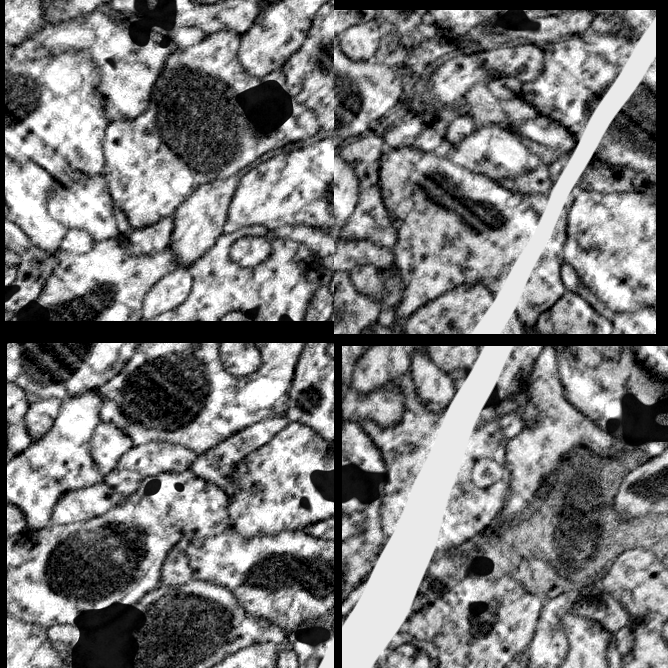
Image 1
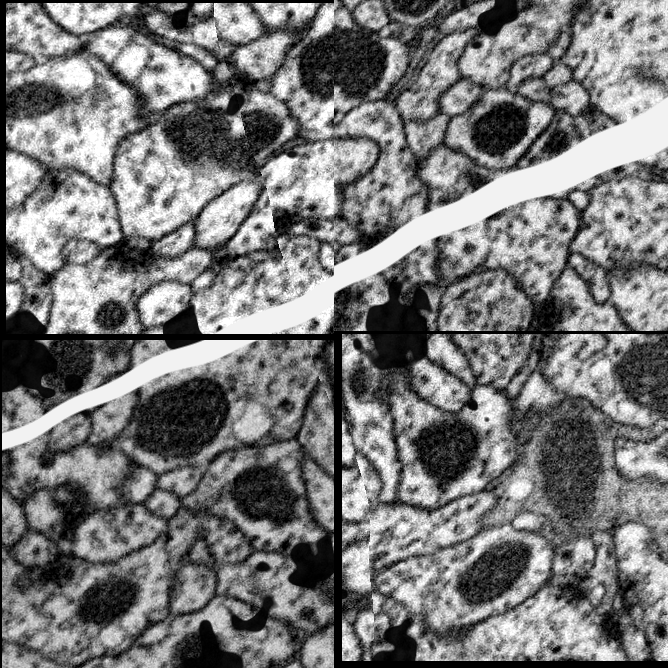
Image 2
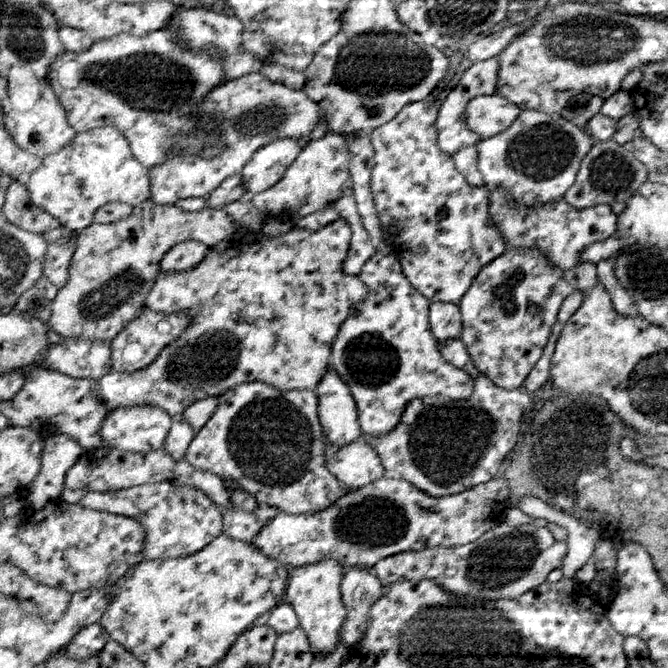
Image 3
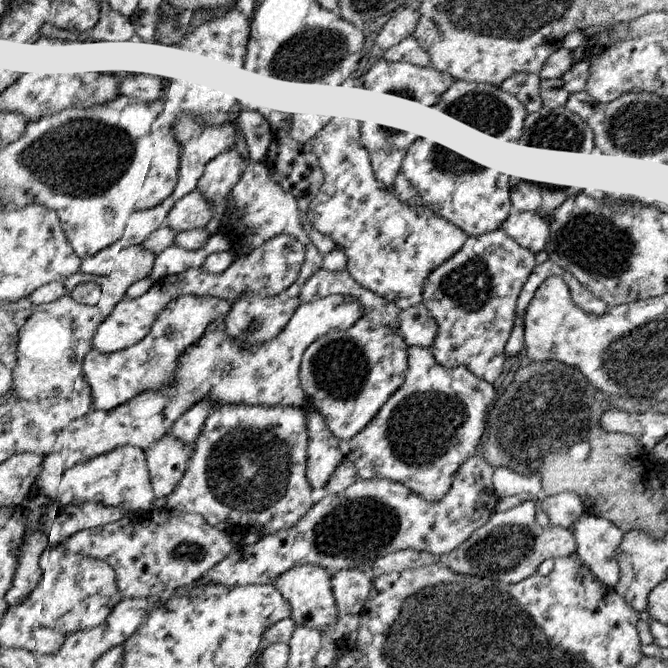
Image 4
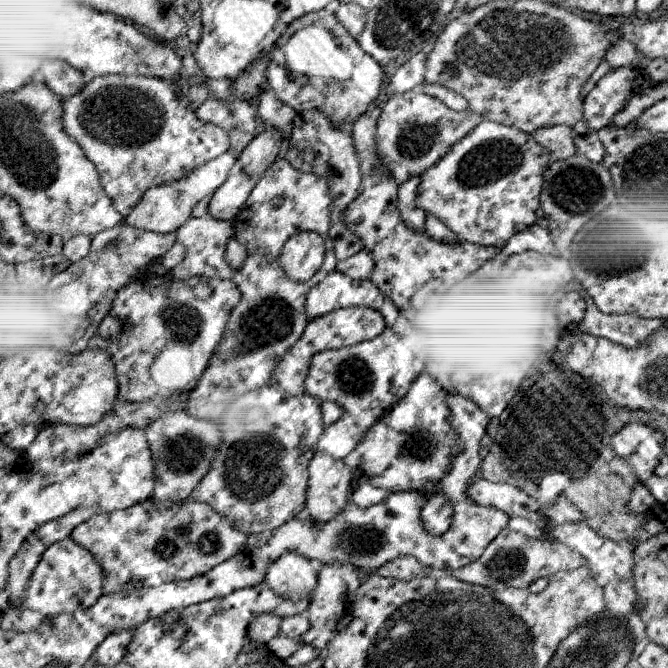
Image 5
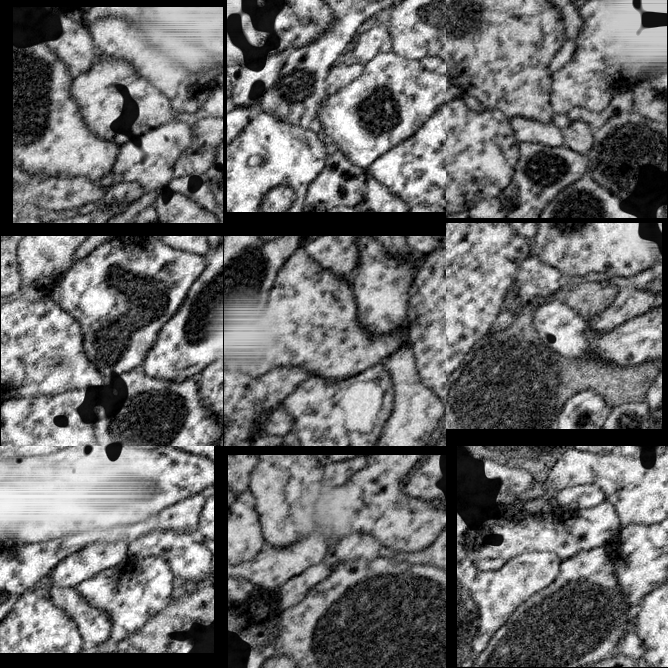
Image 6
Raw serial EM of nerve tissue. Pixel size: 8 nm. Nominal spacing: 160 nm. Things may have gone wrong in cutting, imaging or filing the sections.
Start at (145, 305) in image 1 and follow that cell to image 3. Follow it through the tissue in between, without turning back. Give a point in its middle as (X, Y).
(185, 255)

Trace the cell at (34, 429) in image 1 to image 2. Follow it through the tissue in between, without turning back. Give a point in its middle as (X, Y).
(70, 431)

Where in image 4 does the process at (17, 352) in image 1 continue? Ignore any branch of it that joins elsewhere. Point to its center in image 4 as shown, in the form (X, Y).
(55, 344)

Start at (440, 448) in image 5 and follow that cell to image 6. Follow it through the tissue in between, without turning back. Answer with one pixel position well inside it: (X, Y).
(338, 423)

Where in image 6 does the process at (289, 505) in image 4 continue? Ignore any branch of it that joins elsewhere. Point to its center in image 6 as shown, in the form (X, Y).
(239, 401)

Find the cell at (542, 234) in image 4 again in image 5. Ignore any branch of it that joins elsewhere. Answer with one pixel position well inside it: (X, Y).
(537, 239)

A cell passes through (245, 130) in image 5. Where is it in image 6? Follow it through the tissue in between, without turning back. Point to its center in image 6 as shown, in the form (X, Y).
(208, 132)

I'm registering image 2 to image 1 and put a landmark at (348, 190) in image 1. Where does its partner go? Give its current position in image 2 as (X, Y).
(365, 164)

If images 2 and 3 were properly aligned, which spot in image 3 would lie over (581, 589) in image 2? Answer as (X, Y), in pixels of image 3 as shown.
(577, 595)

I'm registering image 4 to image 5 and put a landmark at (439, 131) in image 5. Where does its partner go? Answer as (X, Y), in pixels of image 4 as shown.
(413, 94)

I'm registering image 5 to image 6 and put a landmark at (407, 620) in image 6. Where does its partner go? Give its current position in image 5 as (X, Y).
(458, 634)

